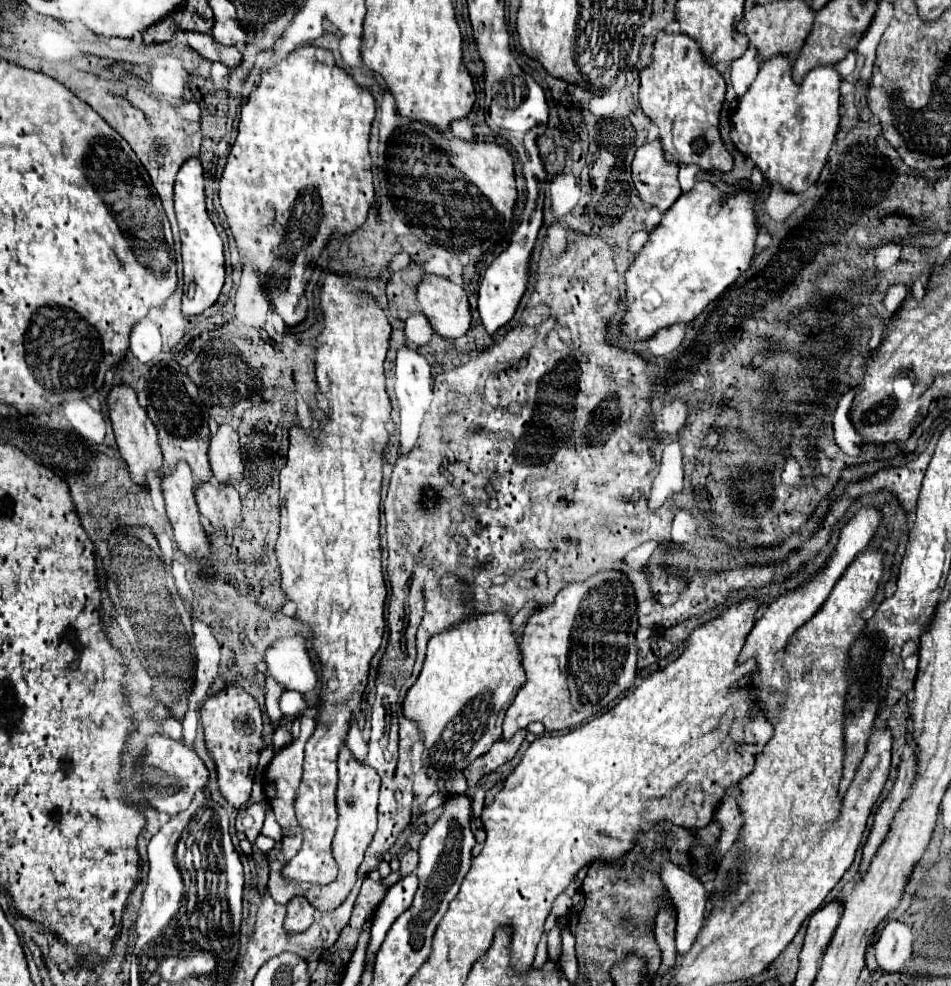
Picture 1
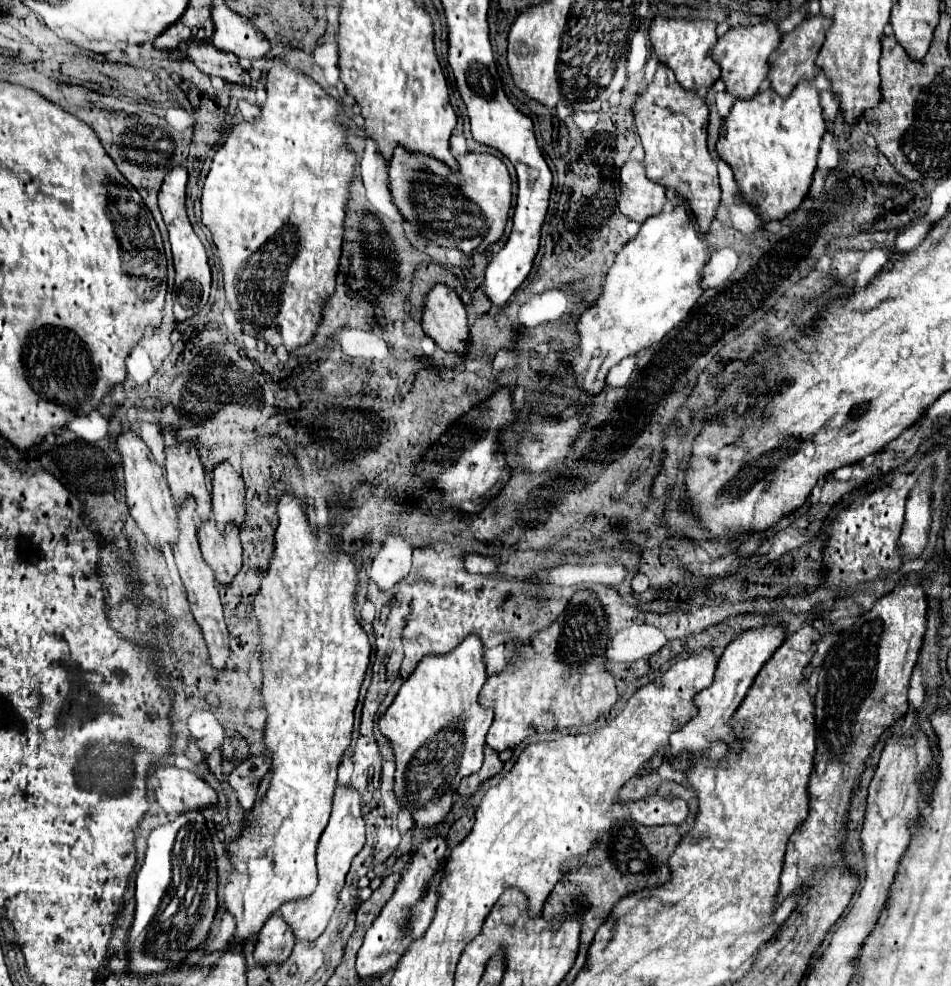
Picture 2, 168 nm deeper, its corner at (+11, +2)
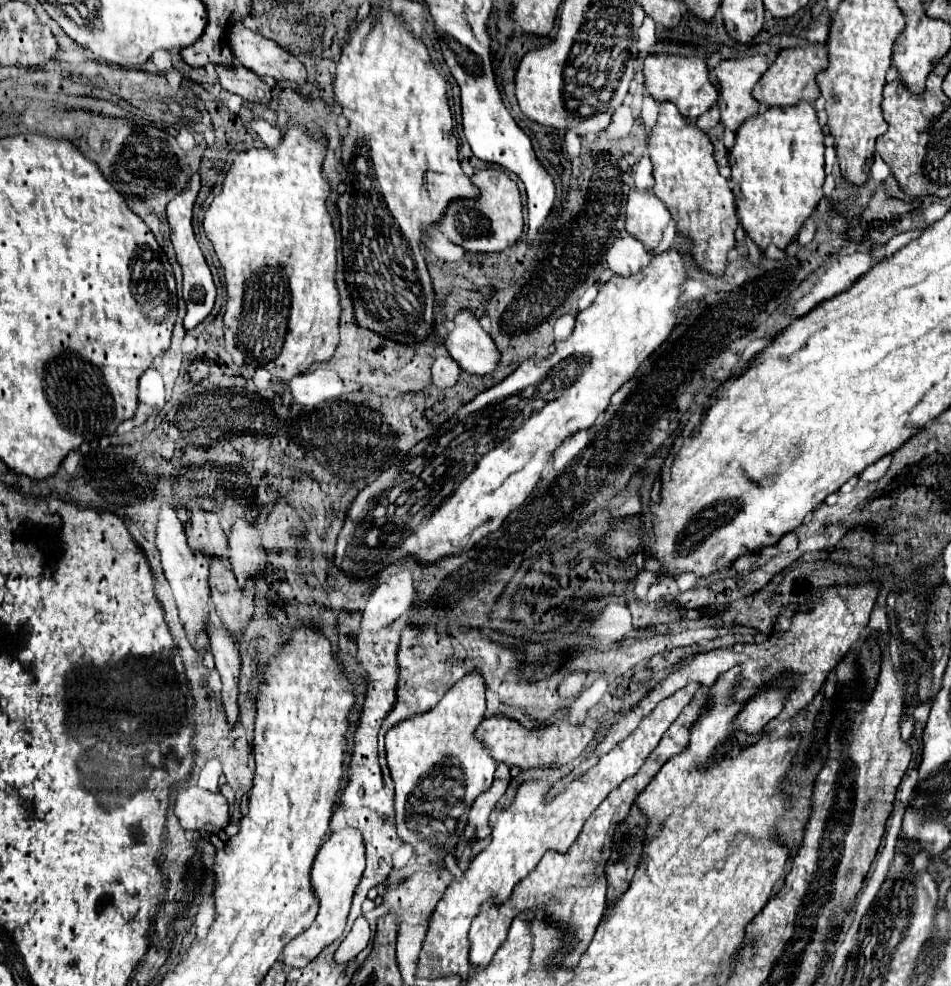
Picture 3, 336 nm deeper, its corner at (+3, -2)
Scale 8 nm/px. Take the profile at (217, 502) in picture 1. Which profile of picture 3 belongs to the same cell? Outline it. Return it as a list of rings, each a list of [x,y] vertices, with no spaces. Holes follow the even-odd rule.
[[[211,559],[209,587],[217,617],[227,627],[227,631],[231,631],[231,635],[239,637],[249,617],[253,615],[253,579],[247,579],[245,587],[239,587],[227,561]]]

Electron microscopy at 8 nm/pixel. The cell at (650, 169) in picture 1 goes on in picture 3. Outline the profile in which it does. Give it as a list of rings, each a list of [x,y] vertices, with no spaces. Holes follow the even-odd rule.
[[[633,189],[627,199],[627,231],[645,243],[649,251],[653,251],[667,227],[671,213],[663,205],[663,201],[649,191]]]

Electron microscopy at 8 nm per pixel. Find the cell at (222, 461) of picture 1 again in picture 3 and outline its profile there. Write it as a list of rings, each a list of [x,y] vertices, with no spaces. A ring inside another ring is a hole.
[[[239,521],[233,527],[229,537],[229,565],[241,587],[245,585],[247,577],[253,577],[255,571],[267,565],[261,537],[255,537],[255,531],[247,521]]]

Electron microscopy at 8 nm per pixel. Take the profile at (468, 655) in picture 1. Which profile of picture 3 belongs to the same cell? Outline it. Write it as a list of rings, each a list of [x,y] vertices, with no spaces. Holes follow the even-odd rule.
[[[469,671],[455,687],[443,695],[443,699],[429,711],[403,719],[391,727],[385,735],[387,765],[395,781],[395,823],[401,841],[413,845],[417,855],[429,857],[431,863],[439,863],[443,855],[455,847],[459,835],[467,823],[471,803],[479,793],[483,793],[493,783],[493,773],[497,769],[495,759],[487,755],[487,747],[475,737],[477,725],[485,717],[485,679],[481,671]]]

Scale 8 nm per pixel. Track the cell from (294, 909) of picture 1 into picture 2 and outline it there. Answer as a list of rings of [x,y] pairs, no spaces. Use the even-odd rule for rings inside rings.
[[[271,917],[259,937],[257,937],[257,945],[255,945],[255,961],[263,967],[277,967],[283,961],[287,961],[287,955],[291,953],[295,945],[295,939],[291,935],[291,931],[287,931],[287,925],[283,923],[281,917]]]

